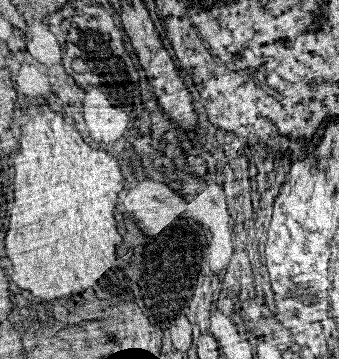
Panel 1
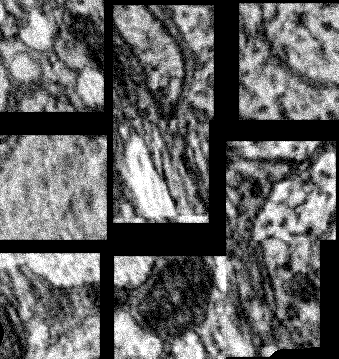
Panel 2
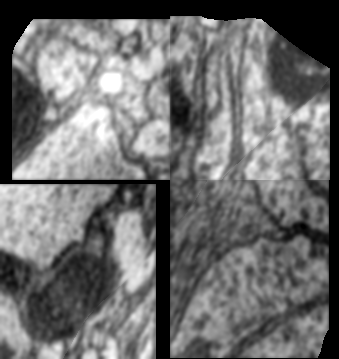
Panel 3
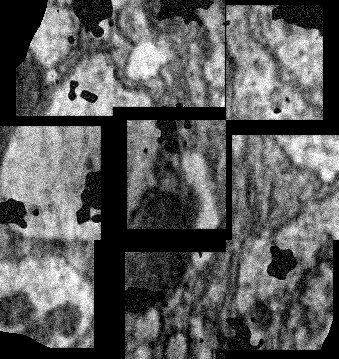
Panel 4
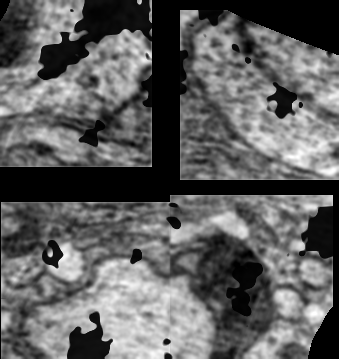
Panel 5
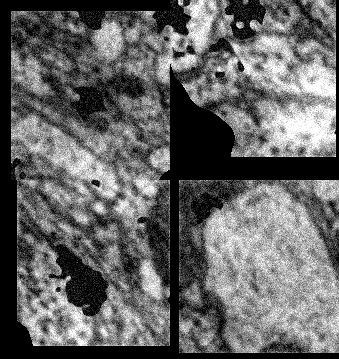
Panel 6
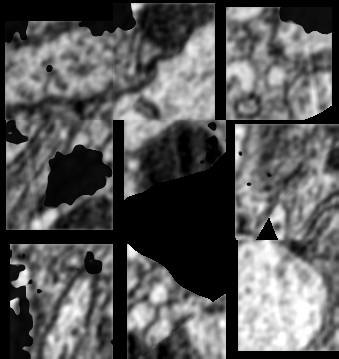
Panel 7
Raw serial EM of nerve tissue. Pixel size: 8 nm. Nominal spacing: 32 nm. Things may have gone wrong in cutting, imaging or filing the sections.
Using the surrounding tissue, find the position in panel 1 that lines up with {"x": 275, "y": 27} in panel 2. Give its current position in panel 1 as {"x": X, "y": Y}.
{"x": 252, "y": 53}

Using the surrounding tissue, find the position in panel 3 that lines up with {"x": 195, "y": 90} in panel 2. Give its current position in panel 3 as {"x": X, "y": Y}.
{"x": 250, "y": 165}

